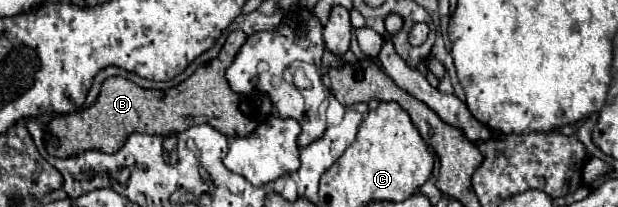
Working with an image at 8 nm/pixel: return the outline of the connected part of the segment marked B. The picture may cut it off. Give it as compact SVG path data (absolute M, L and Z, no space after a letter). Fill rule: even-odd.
M240 29L232 31L216 59L212 59L208 65L198 67L192 77L188 77L184 83L168 89L168 91L152 91L142 89L136 83L124 79L124 77L110 77L102 83L98 101L84 109L82 113L72 115L60 115L50 121L50 139L48 139L48 151L54 157L72 157L88 149L96 149L102 153L116 153L124 141L132 133L150 133L150 135L174 135L180 131L186 131L188 127L206 123L218 129L226 137L246 137L252 131L258 129L260 123L264 123L268 117L274 115L274 105L268 95L254 93L252 95L238 95L230 89L224 71L234 61L240 47L246 43L248 35Z

